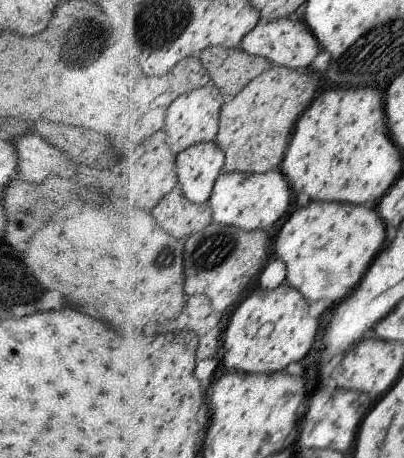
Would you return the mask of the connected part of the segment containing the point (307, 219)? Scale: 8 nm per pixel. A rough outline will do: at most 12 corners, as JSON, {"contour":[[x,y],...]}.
{"contour":[[311,202],[278,228],[287,284],[340,304],[385,244],[373,208]]}

